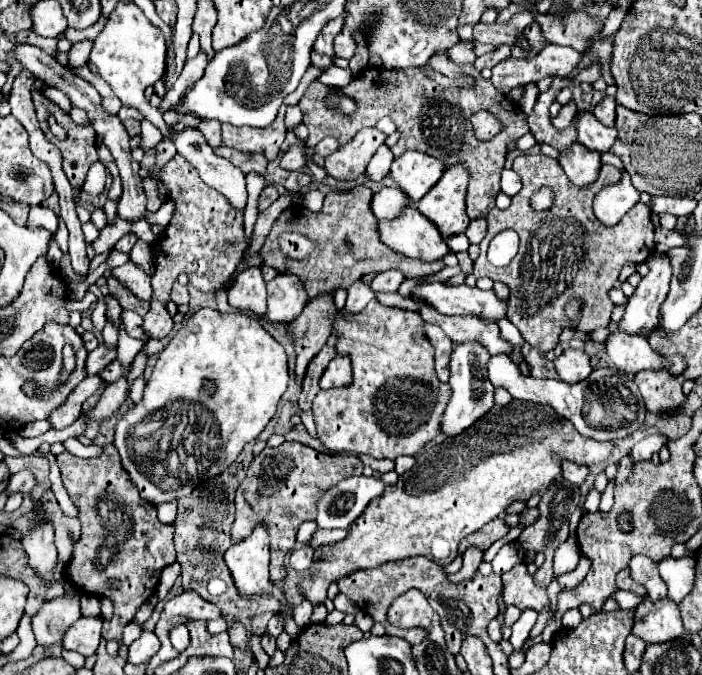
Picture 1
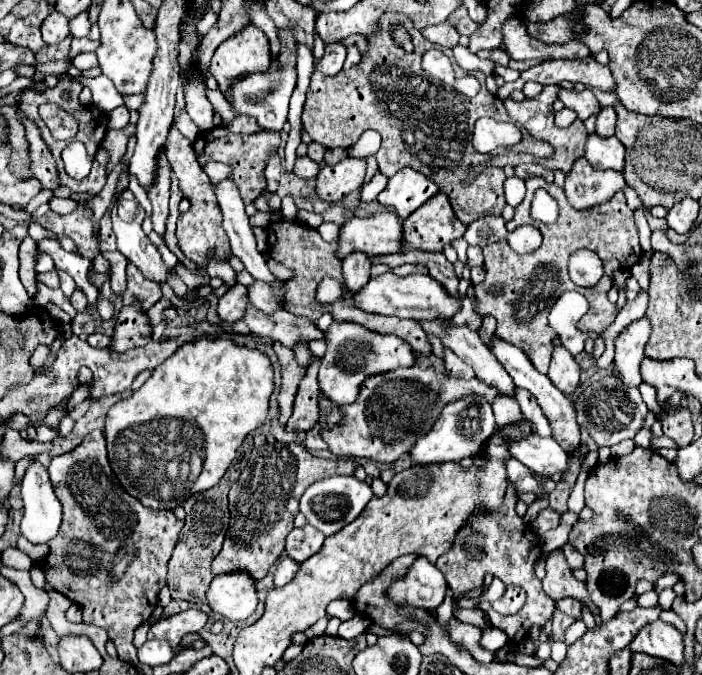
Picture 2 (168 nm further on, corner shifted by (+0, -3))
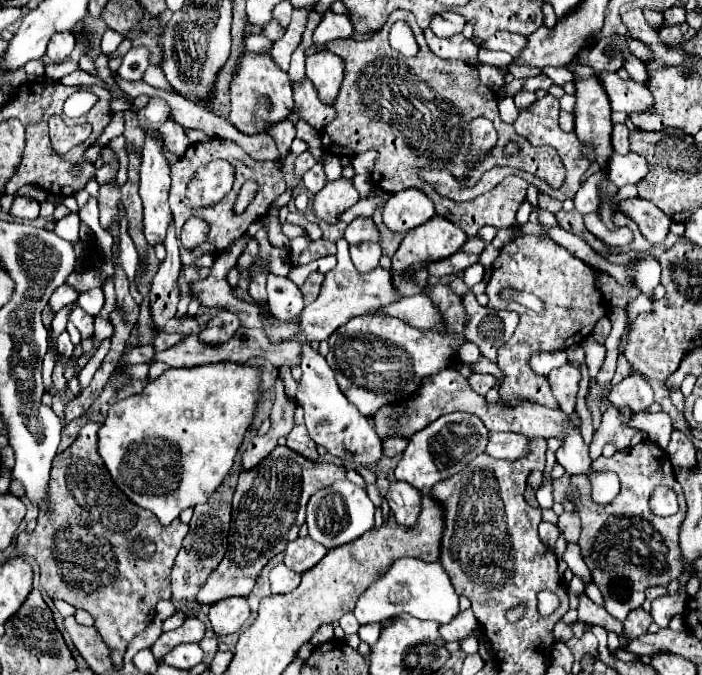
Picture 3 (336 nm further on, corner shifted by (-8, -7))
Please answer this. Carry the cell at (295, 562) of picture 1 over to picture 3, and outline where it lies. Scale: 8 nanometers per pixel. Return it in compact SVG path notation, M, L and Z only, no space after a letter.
M284 563L276 565L270 571L270 589L272 589L272 593L290 593L298 587L298 583L300 583L300 575L294 573L292 569L284 567Z

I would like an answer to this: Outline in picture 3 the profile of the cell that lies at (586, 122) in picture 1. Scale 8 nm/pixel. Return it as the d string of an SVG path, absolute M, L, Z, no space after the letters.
M632 151L628 155L614 153L610 163L608 163L608 177L616 187L638 185L640 179L644 179L646 173L648 173L646 159L632 153Z

